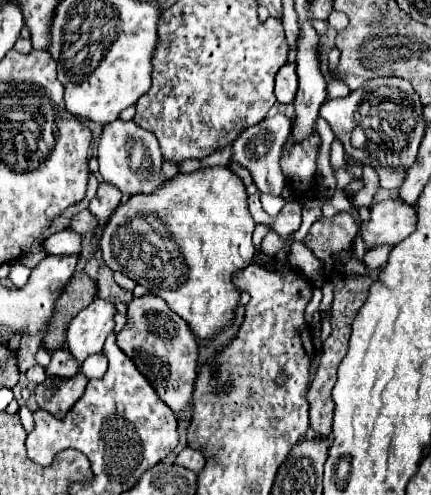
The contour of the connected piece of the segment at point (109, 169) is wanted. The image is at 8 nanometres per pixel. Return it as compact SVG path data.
M114 120L112 124L104 126L98 144L100 174L108 184L118 188L122 194L128 196L152 194L158 188L162 188L162 184L166 182L166 178L162 176L162 162L164 158L158 140L152 132L146 132L134 122L124 122L124 120Z

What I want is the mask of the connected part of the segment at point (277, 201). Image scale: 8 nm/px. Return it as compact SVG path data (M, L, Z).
M260 194L260 202L262 202L262 208L270 216L276 216L284 208L284 204L286 204L286 200L282 196L266 196L266 194Z

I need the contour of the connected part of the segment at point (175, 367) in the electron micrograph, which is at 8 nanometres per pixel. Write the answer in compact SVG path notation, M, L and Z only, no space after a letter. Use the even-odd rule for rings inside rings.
M144 294L132 298L126 312L126 326L116 336L116 344L130 356L136 368L150 380L158 396L174 410L184 412L190 406L194 382L196 382L196 360L198 340L188 324L158 296Z

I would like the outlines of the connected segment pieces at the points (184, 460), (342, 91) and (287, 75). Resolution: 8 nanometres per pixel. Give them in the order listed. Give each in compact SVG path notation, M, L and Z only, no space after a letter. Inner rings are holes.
M184 448L178 456L176 456L176 464L182 466L182 468L188 468L192 472L200 472L206 464L206 458L202 456L200 450L194 450L194 448Z
M331 80L327 84L327 98L334 99L338 97L344 97L351 93L351 90L343 84L335 80Z
M284 64L276 74L276 100L280 104L290 104L298 90L296 64Z

